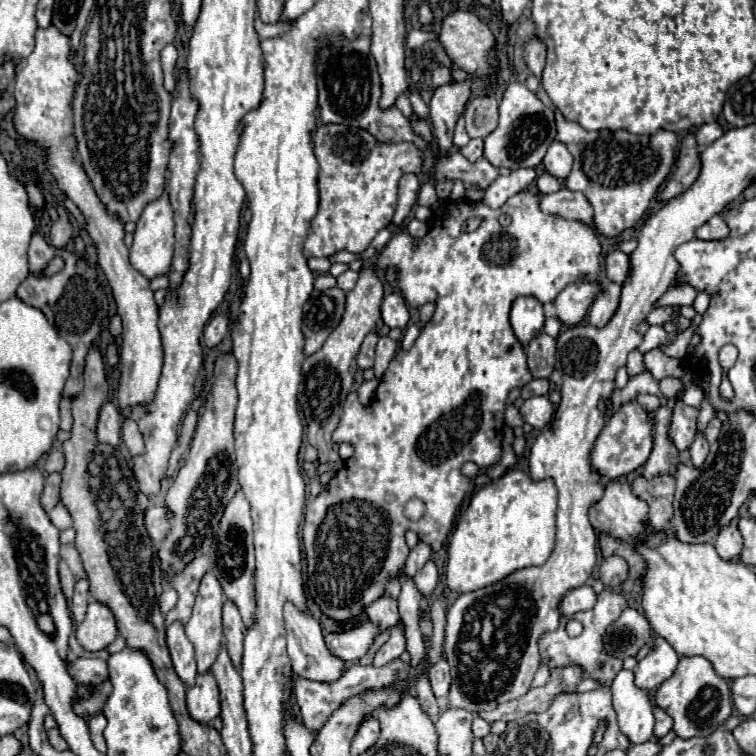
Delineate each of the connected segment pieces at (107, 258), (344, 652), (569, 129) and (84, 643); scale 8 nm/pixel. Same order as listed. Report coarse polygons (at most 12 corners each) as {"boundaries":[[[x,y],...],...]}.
{"boundaries":[[[58,28],[18,66],[14,128],[80,208],[122,318],[120,408],[162,370],[158,306],[124,222],[76,158],[80,72]],[[364,620],[348,632],[326,634],[332,656],[358,662],[378,630]],[[558,110],[564,186],[614,238],[646,214],[678,136],[588,132]],[[92,600],[76,626],[84,650],[104,650],[116,638],[108,606]]]}

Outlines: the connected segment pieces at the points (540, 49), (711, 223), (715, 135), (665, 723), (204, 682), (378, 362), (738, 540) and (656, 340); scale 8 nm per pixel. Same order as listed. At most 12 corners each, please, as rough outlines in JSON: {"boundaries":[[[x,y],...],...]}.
{"boundaries":[[[538,38],[524,46],[524,60],[536,78],[542,76],[546,46]],[[720,214],[696,230],[698,240],[724,240],[730,228]],[[716,122],[696,132],[700,146],[712,144],[724,134]],[[654,708],[654,736],[666,736],[674,720],[662,710]],[[210,672],[186,692],[190,716],[208,724],[220,716],[220,692]],[[382,336],[376,346],[374,372],[382,378],[398,350],[398,342]],[[736,524],[724,526],[716,538],[716,552],[734,560],[742,550]],[[650,326],[640,352],[668,346],[670,338],[662,326]]]}

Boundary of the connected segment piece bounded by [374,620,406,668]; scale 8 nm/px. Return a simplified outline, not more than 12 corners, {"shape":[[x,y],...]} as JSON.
{"shape":[[404,622],[392,628],[388,642],[378,650],[380,668],[404,654]]}

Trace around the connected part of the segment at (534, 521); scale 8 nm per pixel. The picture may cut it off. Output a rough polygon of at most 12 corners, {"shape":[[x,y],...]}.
{"shape":[[510,468],[456,522],[446,584],[480,590],[554,550],[556,486]]}

